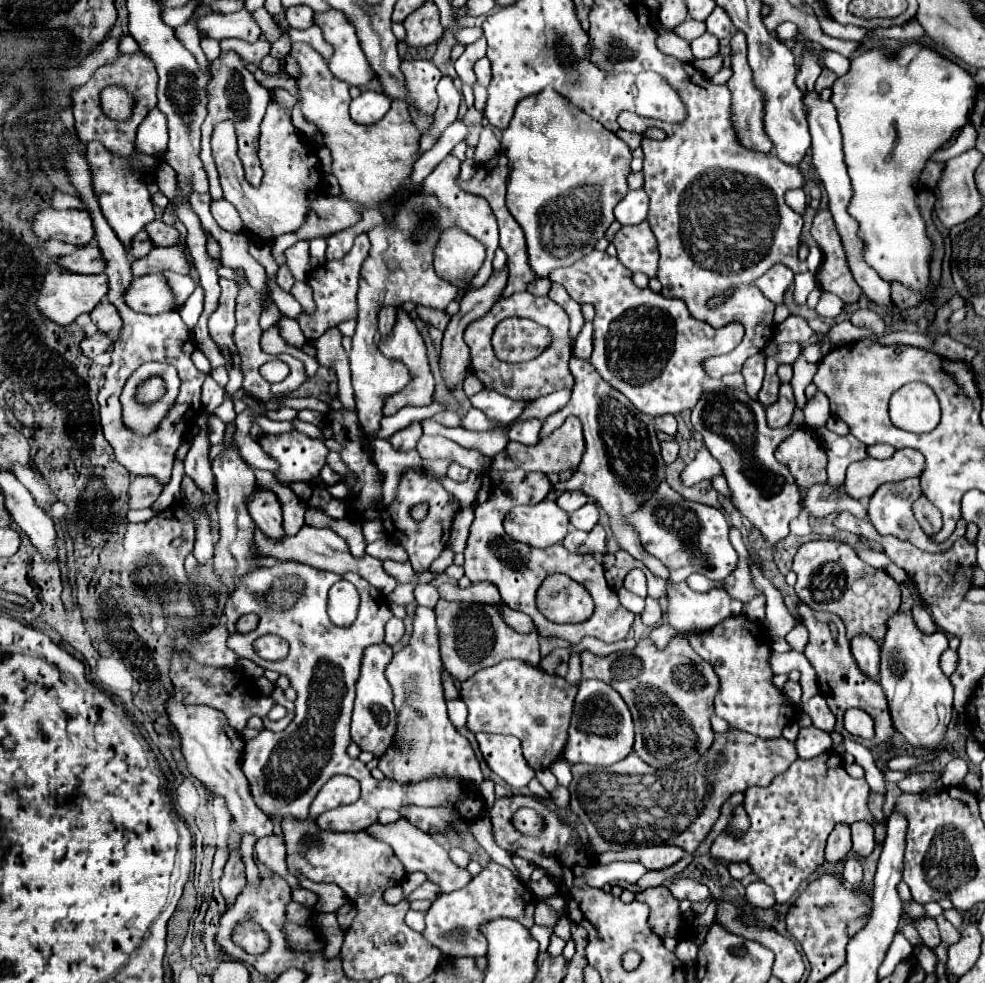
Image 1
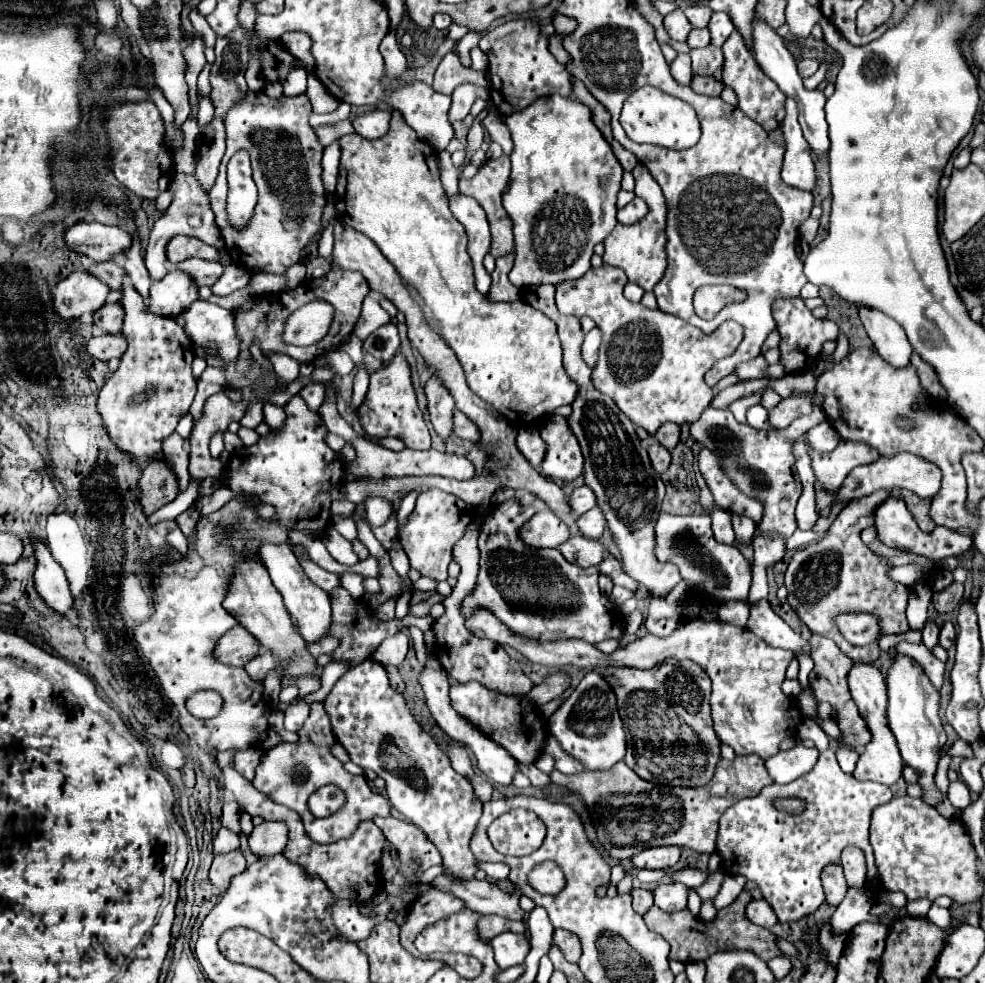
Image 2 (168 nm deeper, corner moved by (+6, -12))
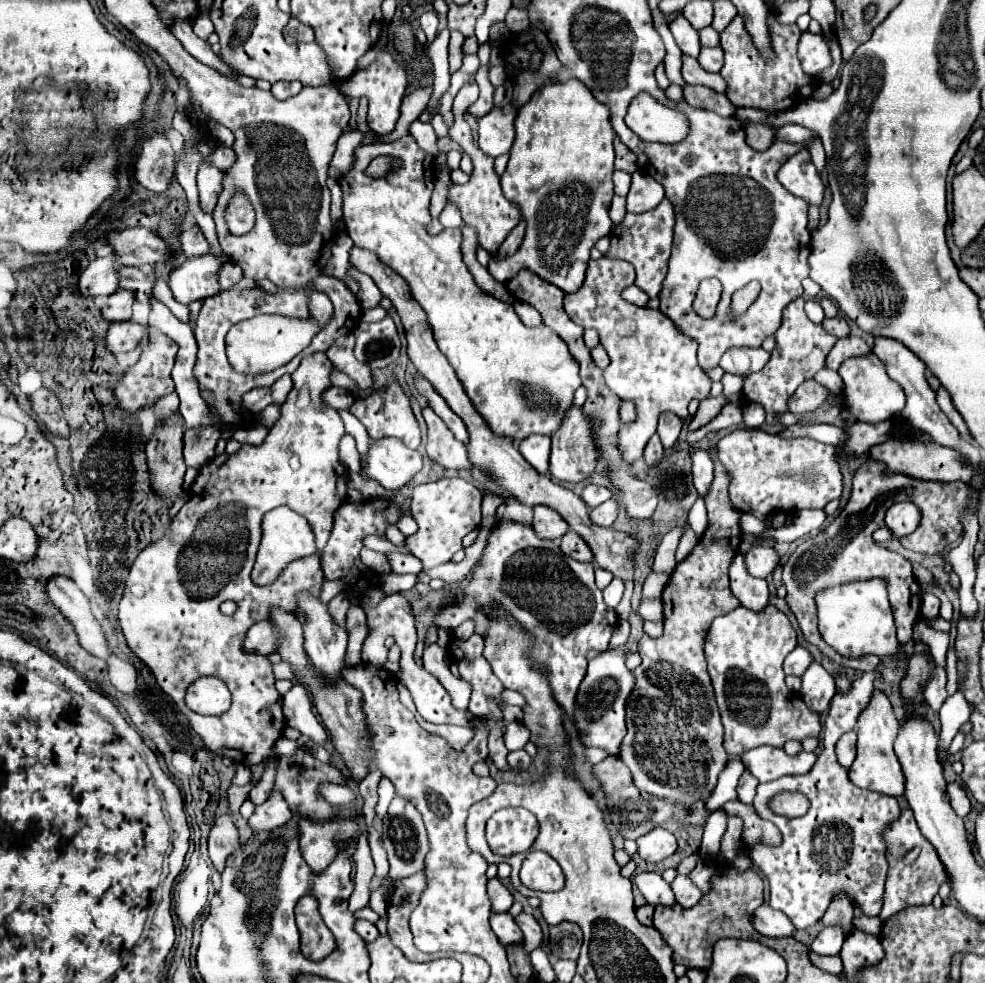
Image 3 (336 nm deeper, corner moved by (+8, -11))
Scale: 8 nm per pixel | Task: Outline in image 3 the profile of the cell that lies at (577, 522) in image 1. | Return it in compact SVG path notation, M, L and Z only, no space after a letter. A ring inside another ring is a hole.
M609 499L607 503L591 509L591 521L595 525L601 525L601 527L611 527L613 521L617 519L617 515L619 515L617 499Z

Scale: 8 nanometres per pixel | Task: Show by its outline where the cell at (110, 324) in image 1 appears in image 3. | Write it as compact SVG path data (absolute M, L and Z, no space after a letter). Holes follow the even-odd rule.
M117 289L117 291L109 297L109 301L105 303L105 307L101 309L101 311L103 311L103 317L105 317L109 323L131 319L133 301L135 301L135 293L133 293L133 291Z

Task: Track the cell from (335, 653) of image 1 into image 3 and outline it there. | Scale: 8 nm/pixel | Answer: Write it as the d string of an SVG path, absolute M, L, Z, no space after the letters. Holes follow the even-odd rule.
M299 749L299 753L295 757L283 757L279 759L279 767L277 767L277 779L275 779L275 789L281 789L283 791L283 797L285 801L289 803L291 809L299 811L303 817L307 819L315 819L315 821L329 821L331 817L337 815L337 807L335 805L329 805L327 801L323 801L319 795L317 795L317 787L321 783L337 783L337 785L345 785L345 777L331 765L327 763L319 763L317 759L311 757L309 751L305 749Z

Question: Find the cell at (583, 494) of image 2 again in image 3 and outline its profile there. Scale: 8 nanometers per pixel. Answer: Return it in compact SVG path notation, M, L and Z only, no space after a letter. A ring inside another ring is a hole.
M585 485L585 489L583 489L583 493L581 493L581 497L583 497L583 501L593 509L593 507L597 507L597 505L601 505L601 503L605 503L607 499L611 499L615 493L609 489L609 487L601 487L601 485Z

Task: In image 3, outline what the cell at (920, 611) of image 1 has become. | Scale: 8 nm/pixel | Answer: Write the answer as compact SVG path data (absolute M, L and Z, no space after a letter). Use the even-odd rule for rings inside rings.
M935 667L935 673L933 673L933 679L925 685L925 701L929 703L929 707L933 711L939 711L939 707L943 705L943 701L947 699L947 689L945 689L945 683L947 683L947 675L941 667Z

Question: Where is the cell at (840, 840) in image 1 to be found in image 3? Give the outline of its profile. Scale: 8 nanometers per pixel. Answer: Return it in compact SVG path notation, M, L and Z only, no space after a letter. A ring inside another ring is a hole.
M837 895L831 901L831 907L827 909L827 913L825 913L825 917L821 921L823 921L823 925L841 927L845 931L845 937L847 937L851 933L851 929L853 929L851 919L853 919L853 907L851 907L849 899L845 895Z

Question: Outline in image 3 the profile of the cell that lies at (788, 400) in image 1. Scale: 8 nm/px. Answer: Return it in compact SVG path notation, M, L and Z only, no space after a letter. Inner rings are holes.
M809 379L789 399L789 411L791 413L815 411L819 407L825 407L829 399L831 399L831 391L823 385L819 385L815 379Z

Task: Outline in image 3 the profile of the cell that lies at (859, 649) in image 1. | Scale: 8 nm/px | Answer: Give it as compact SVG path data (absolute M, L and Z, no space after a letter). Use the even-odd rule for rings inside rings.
M873 691L873 699L871 699L867 711L863 711L861 717L859 717L857 757L855 757L855 761L851 765L851 771L849 771L849 777L857 787L879 791L879 793L891 795L891 797L901 797L903 795L905 779L903 779L899 759L893 751L897 731L899 731L899 721L893 713L893 707L891 707L889 699L885 697L883 691Z

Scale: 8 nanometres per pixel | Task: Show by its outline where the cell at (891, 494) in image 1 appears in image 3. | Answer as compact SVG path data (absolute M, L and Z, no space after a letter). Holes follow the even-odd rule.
M911 501L891 505L887 509L887 517L885 517L885 523L895 537L905 537L905 535L913 533L919 527L919 521L921 521L921 511Z

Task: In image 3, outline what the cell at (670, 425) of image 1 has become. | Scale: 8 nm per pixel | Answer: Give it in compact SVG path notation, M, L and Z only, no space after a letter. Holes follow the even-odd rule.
M663 413L659 417L659 427L657 427L657 433L661 437L661 443L663 447L673 447L673 443L679 439L679 433L681 433L681 427L683 427L683 419L679 419L675 413Z

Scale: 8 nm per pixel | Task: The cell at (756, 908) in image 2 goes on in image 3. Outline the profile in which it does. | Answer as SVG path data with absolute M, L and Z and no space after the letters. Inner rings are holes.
M761 905L753 917L753 927L759 935L781 939L781 937L793 937L797 931L795 925L787 919L787 915L771 909L769 905Z

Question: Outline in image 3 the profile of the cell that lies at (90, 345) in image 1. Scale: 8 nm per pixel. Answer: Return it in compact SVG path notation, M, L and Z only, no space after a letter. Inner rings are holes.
M133 321L111 323L107 331L107 349L113 353L133 351L145 339L145 333L147 333L147 327Z

